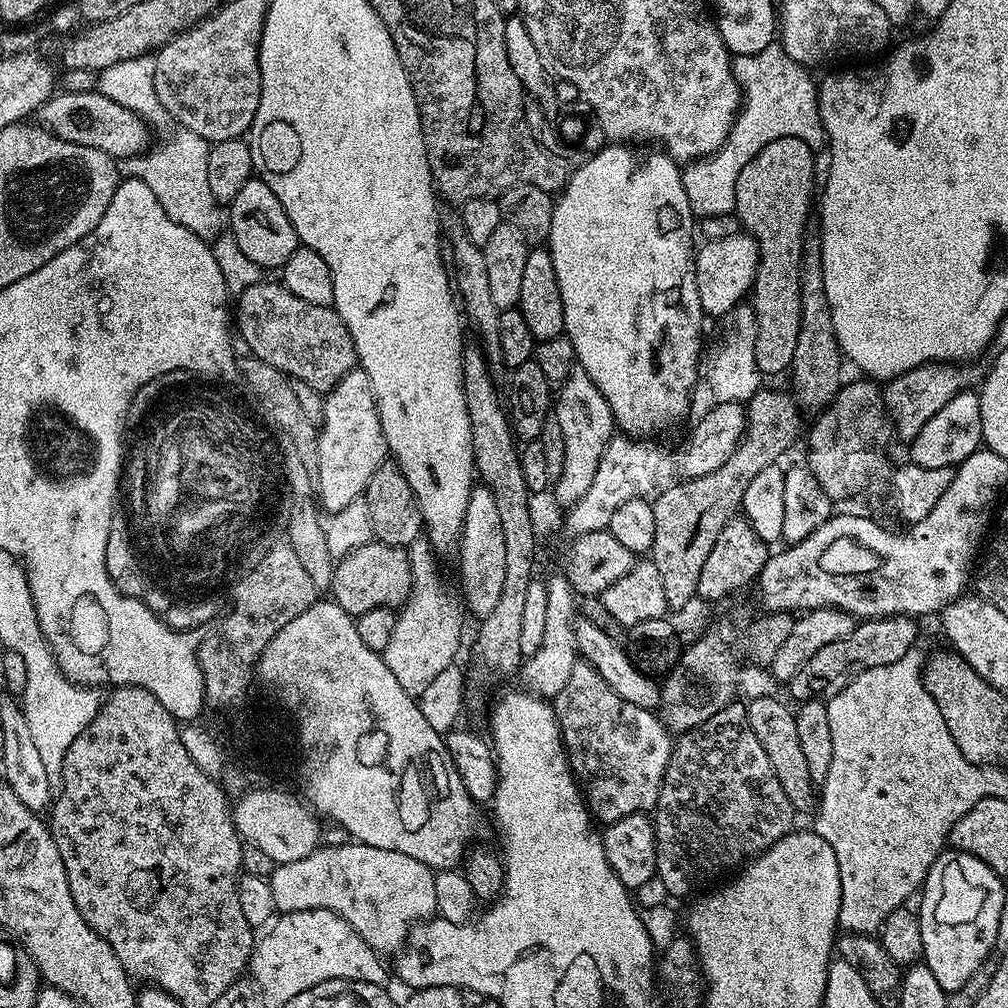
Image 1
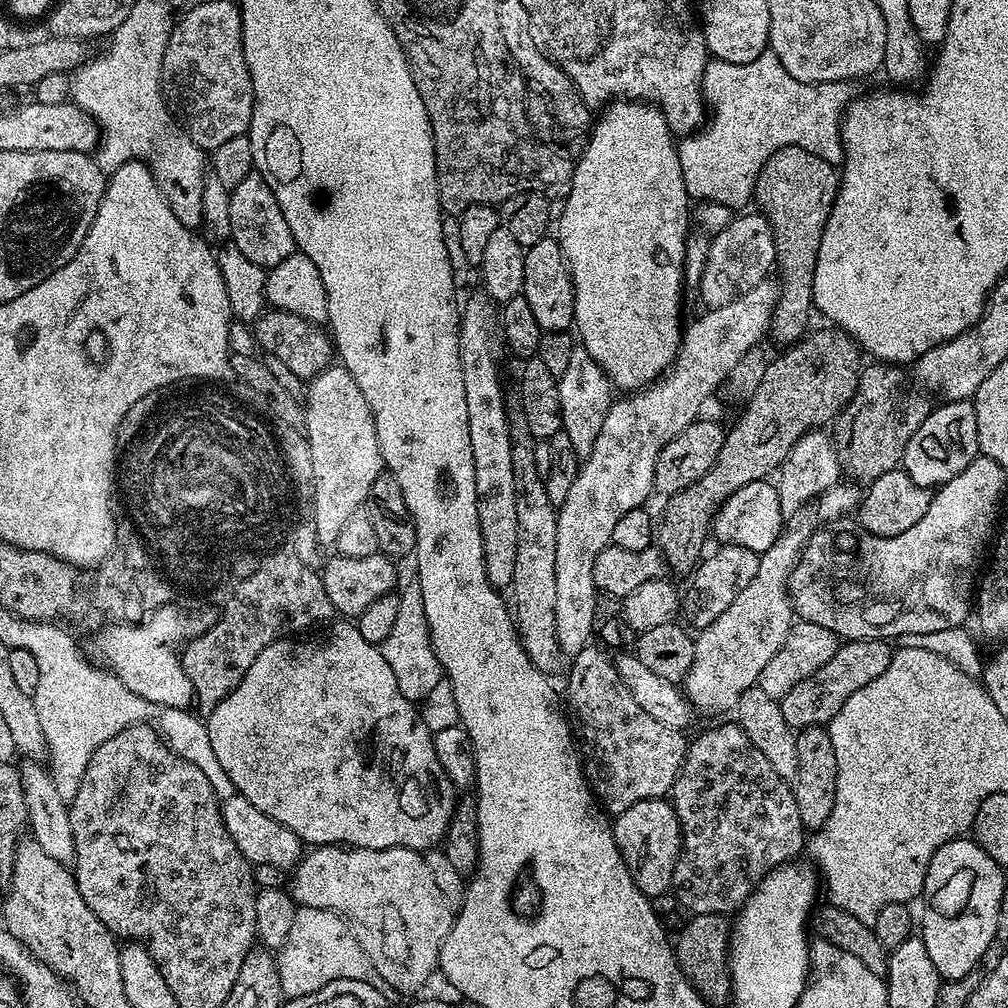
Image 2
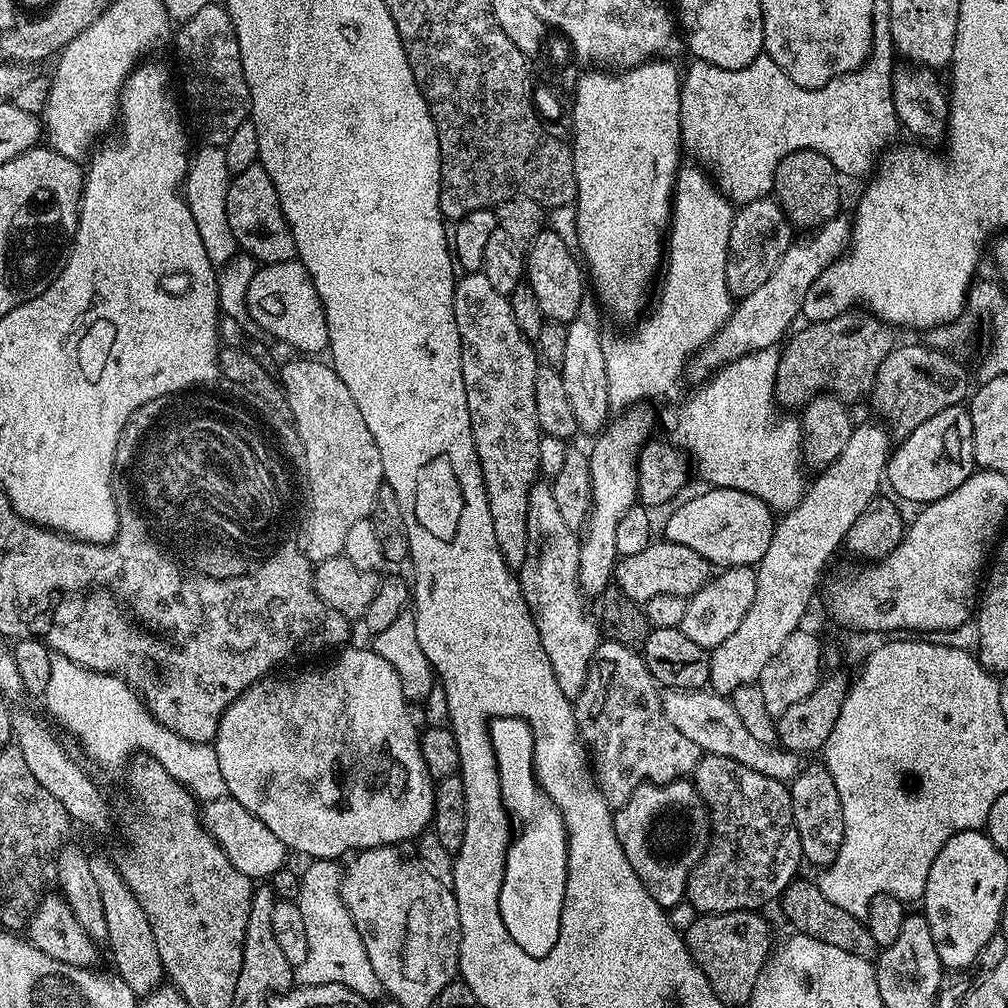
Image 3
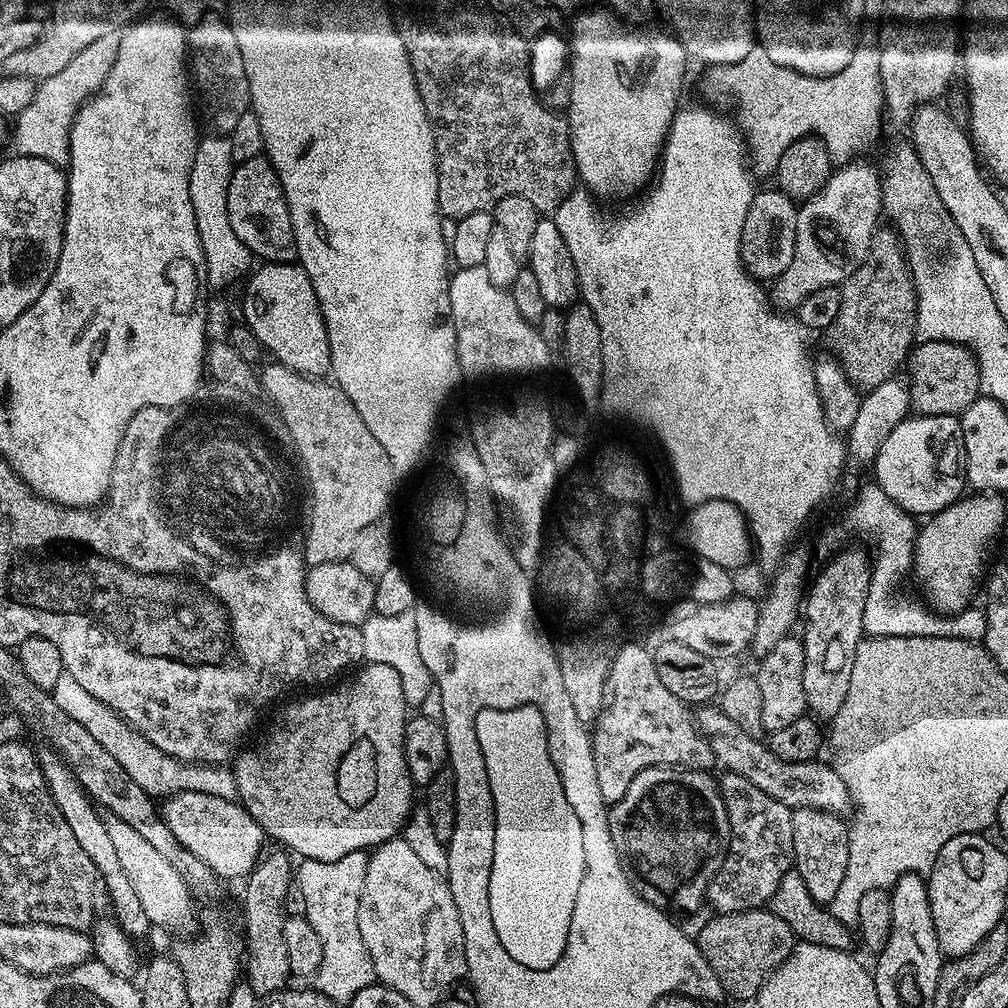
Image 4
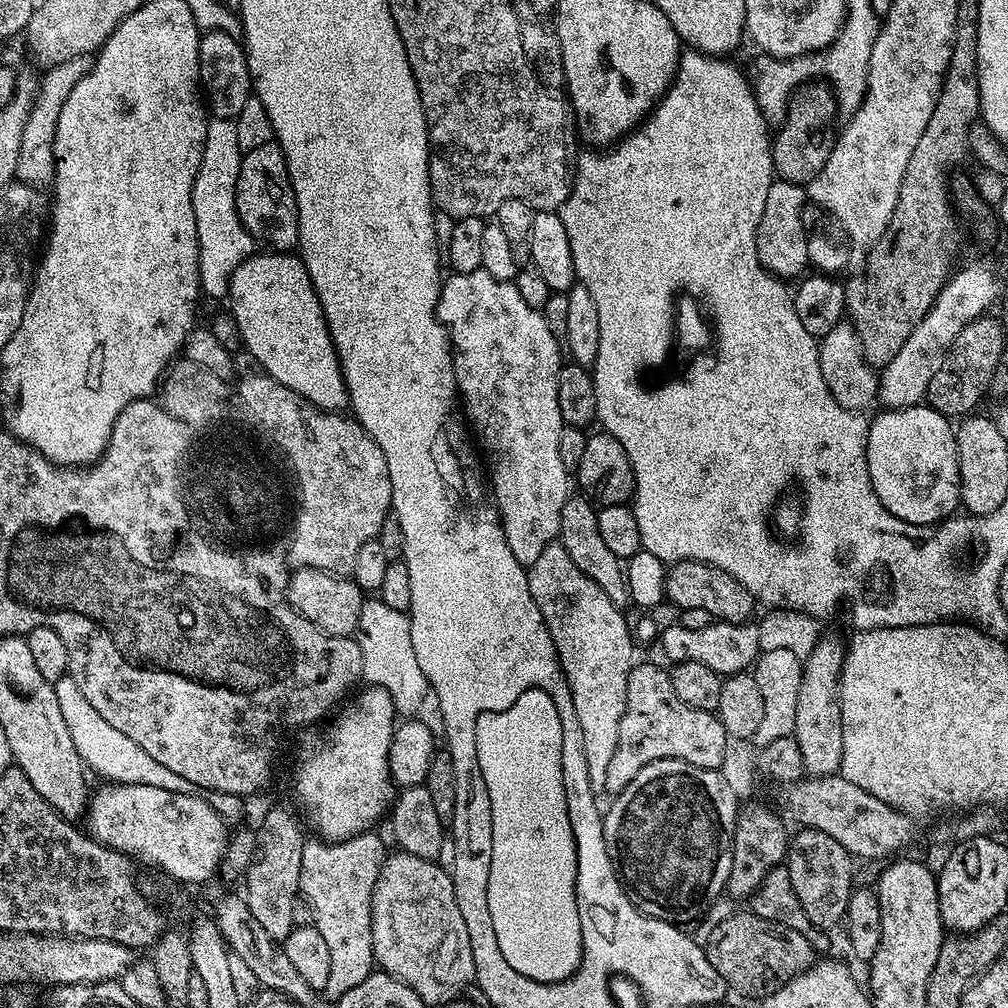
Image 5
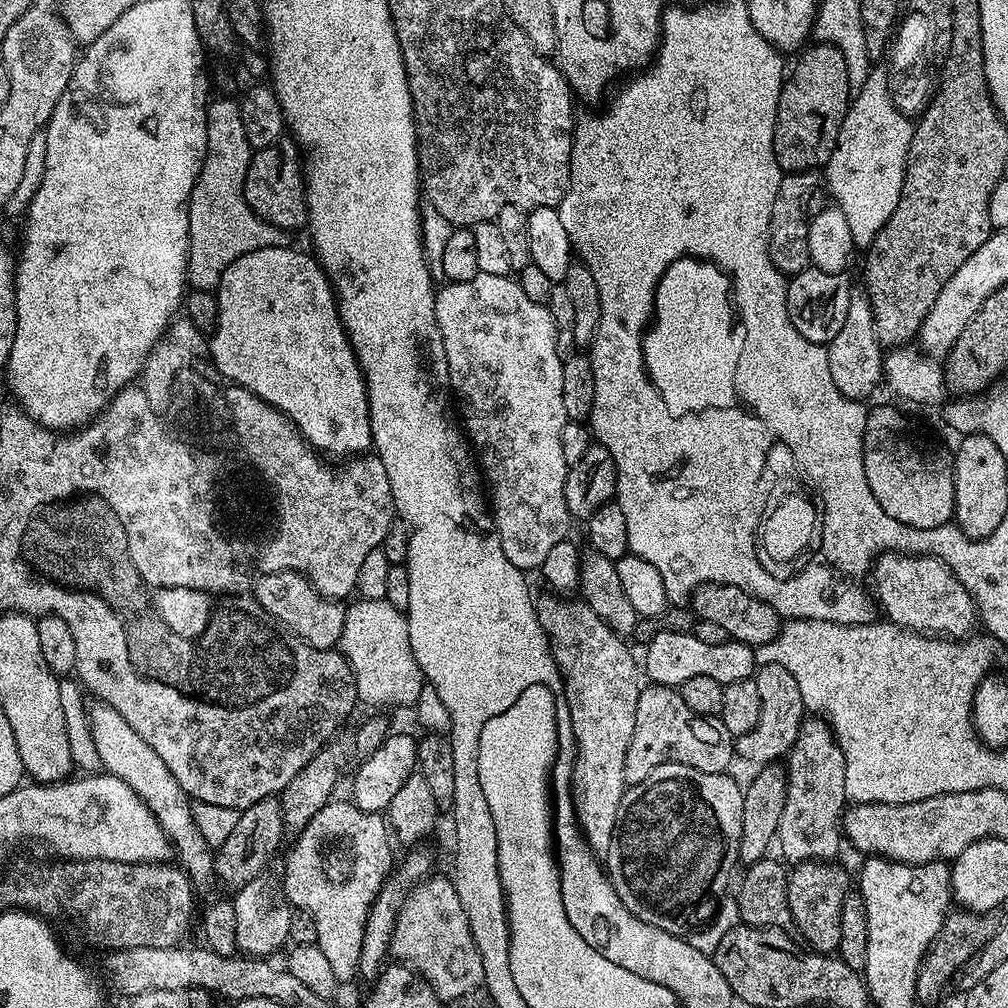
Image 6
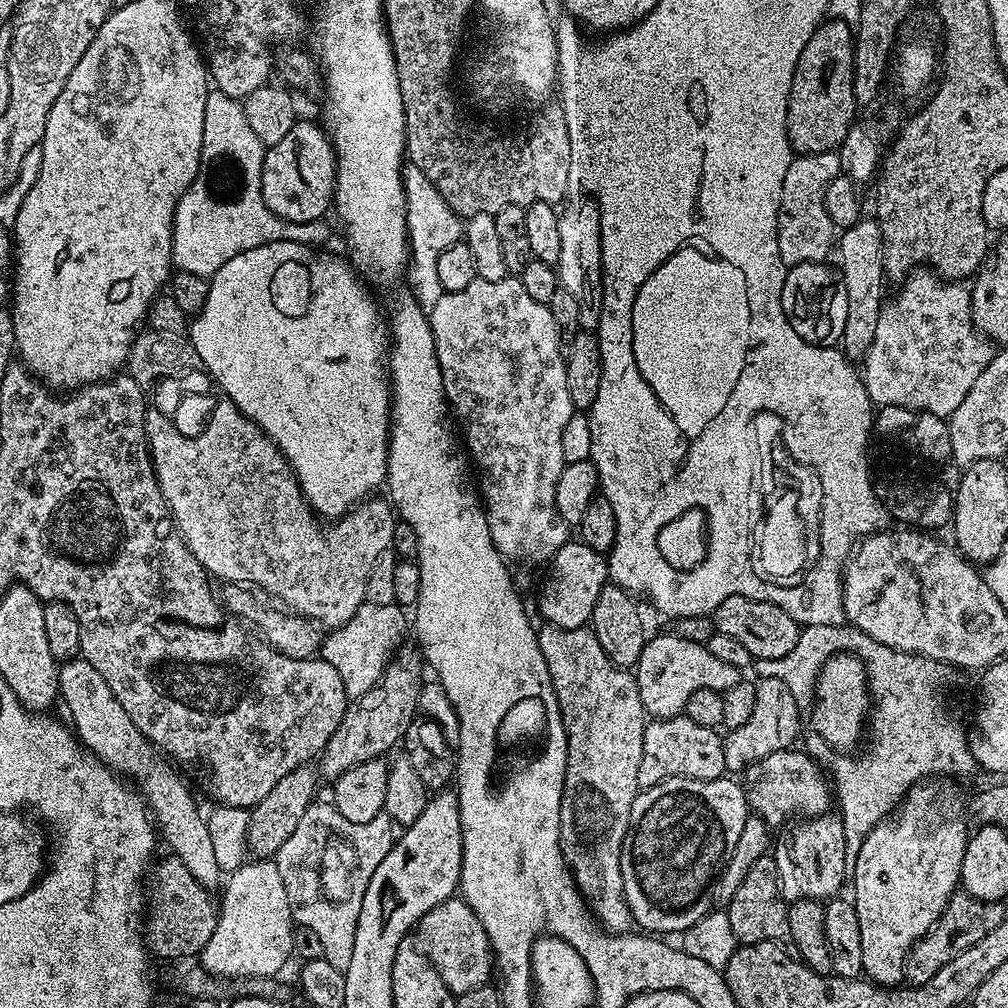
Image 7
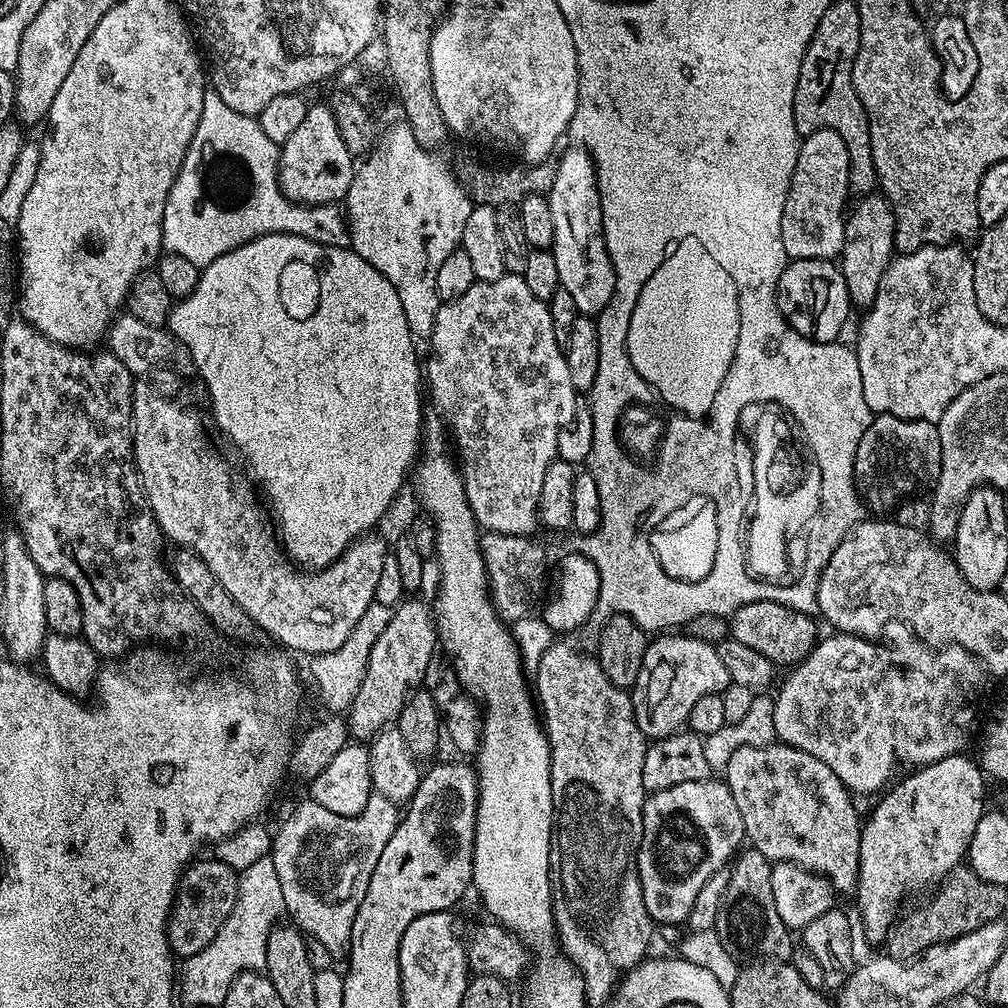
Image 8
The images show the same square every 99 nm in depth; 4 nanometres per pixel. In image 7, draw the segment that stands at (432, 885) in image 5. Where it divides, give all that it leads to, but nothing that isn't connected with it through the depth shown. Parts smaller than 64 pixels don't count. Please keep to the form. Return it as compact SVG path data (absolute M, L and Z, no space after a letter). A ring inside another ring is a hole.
M453 898L434 906L418 925L419 947L424 949L430 962L438 970L442 982L454 994L478 990L494 976L494 940L489 929L478 922L478 914L462 898Z

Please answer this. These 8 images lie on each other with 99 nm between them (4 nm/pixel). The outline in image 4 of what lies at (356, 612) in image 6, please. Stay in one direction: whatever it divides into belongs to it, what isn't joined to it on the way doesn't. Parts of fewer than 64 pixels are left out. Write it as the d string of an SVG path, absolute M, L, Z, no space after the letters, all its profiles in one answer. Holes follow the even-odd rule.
M415 611L406 614L394 614L394 618L370 615L359 625L362 630L362 650L364 660L370 664L390 666L394 674L402 682L402 694L409 709L418 710L422 702L426 702L426 694L432 689L432 675L426 670L426 662L422 662L422 653L418 650L418 626Z

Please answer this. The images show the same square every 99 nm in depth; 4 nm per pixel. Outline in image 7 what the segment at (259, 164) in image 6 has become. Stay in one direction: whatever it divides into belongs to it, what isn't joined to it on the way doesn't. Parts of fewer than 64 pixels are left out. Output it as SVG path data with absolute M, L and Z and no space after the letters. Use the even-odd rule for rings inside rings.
M297 119L285 136L267 145L262 162L262 202L278 218L290 222L314 222L329 215L336 194L336 152L327 131L319 123Z

